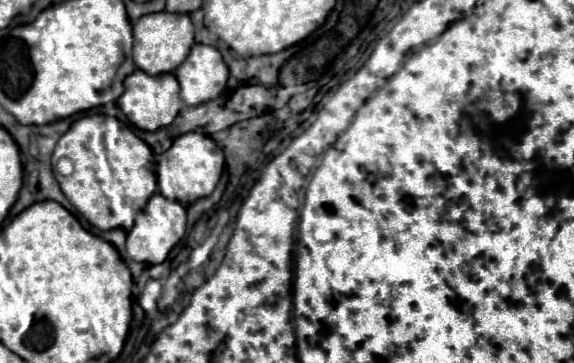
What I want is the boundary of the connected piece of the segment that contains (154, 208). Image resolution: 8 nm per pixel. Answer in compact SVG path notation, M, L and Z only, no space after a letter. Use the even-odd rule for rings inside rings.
M153 194L147 206L137 214L133 228L127 232L127 256L143 264L161 264L171 252L171 248L183 238L185 224L185 208L179 202L165 200L165 196L161 194Z

